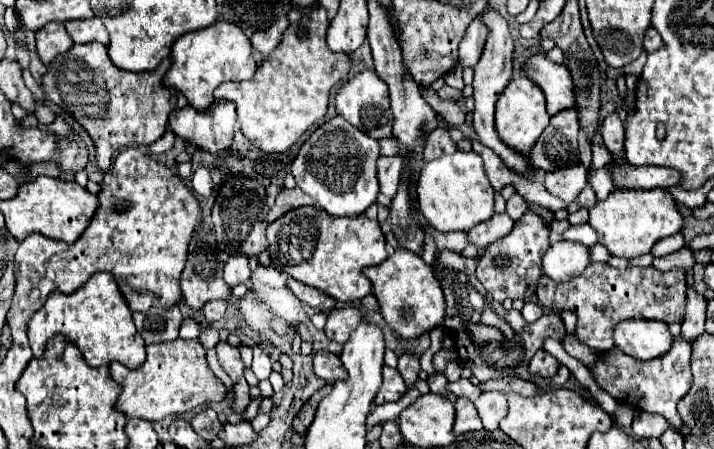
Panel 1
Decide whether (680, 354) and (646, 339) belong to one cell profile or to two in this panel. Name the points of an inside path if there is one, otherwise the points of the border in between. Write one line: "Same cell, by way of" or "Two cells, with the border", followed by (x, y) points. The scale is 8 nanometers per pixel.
Two cells, with the border (615, 347), (620, 348), (622, 352), (632, 356), (632, 358), (646, 361), (667, 355), (673, 348), (675, 339)

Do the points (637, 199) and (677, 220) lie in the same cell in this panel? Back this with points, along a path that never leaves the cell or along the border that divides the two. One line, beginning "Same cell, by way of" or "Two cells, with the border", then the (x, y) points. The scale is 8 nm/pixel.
Same cell, by way of (656, 206)

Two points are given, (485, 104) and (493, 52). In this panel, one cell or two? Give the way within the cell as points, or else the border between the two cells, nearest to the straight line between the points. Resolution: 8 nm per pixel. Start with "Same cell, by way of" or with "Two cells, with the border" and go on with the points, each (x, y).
Same cell, by way of (493, 78)

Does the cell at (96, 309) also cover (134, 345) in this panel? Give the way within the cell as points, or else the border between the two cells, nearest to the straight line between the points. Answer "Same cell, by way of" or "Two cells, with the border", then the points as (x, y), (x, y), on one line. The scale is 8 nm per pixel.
Same cell, by way of (111, 324), (119, 352), (133, 347)

